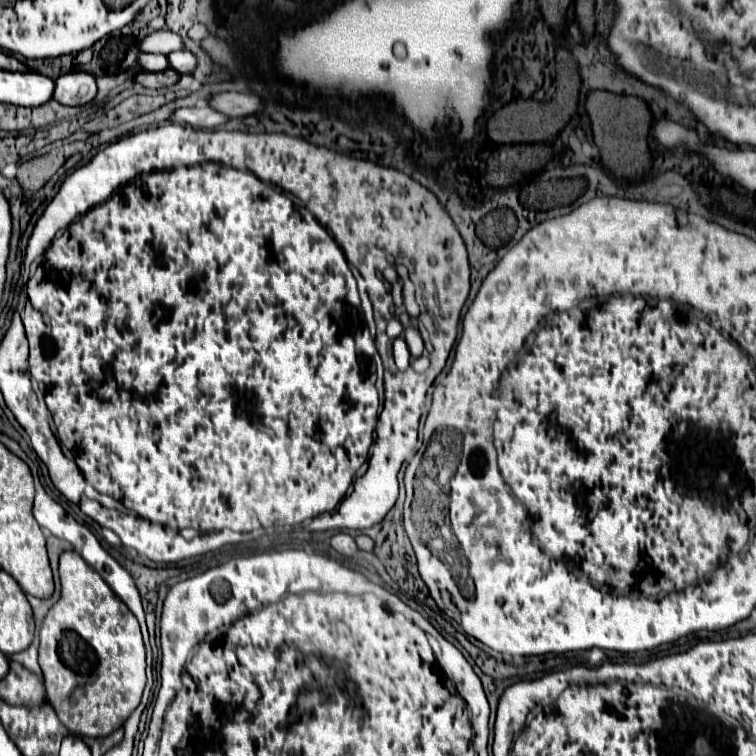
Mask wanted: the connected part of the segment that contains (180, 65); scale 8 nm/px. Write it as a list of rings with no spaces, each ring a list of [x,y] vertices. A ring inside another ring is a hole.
[[[186,50],[170,52],[168,62],[170,62],[170,68],[176,72],[188,72],[188,70],[194,70],[194,66],[196,66],[196,58]]]

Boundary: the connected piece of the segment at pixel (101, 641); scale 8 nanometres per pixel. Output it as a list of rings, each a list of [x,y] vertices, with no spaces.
[[[74,550],[62,552],[60,556],[60,600],[48,610],[40,628],[40,650],[38,664],[44,674],[48,704],[58,714],[60,722],[74,734],[80,736],[108,736],[124,724],[124,720],[140,704],[142,690],[146,684],[146,650],[140,634],[140,626],[128,606],[104,584],[104,580],[84,564],[82,556]]]

